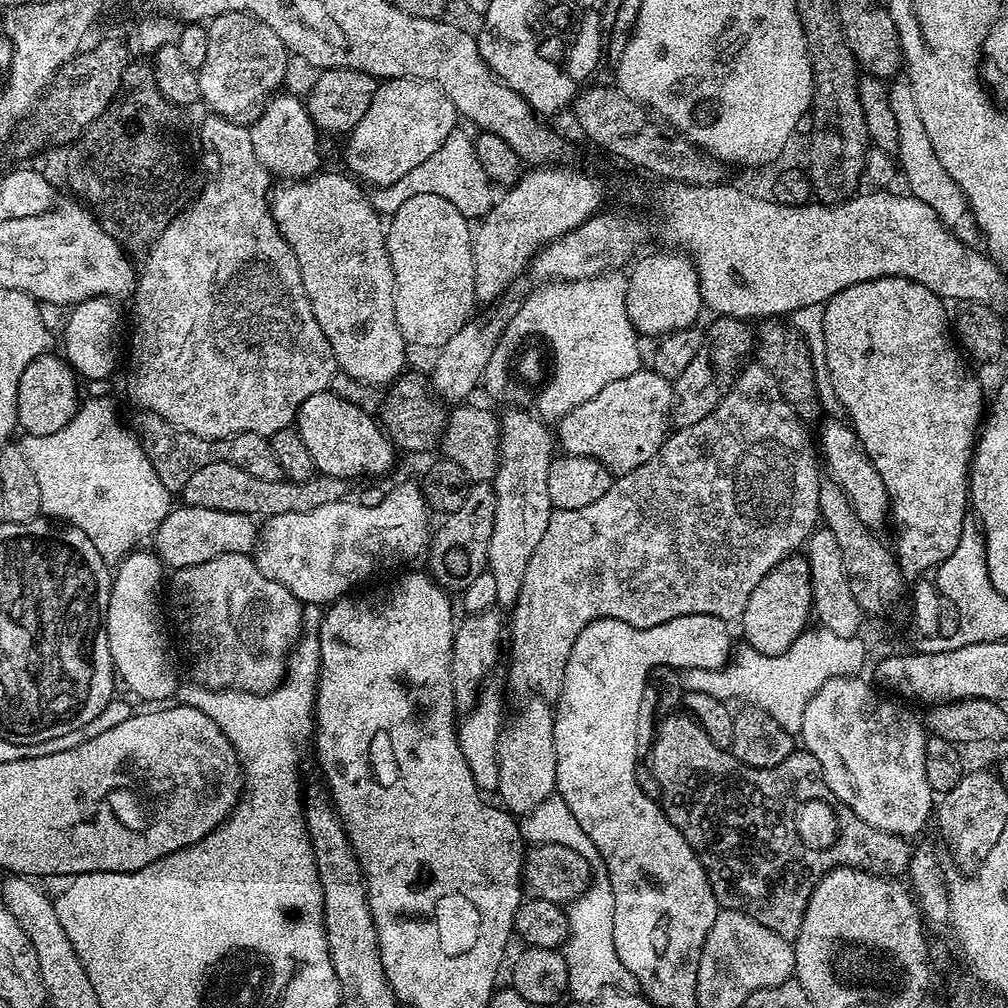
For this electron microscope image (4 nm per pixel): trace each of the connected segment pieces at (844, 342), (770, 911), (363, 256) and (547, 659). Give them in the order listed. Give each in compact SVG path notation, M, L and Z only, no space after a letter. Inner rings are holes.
M881 276L878 280L858 282L846 290L842 290L824 304L828 377L834 386L834 394L840 400L841 406L844 407L852 427L856 429L870 462L874 462L874 470L878 470L878 474L884 480L888 491L890 524L891 527L896 527L894 555L900 564L901 572L908 578L912 578L912 576L920 578L939 568L942 562L946 562L946 558L950 558L950 554L954 554L954 550L958 546L958 538L962 538L962 526L970 512L972 454L976 447L978 429L981 427L982 417L986 412L986 396L984 400L984 392L980 389L975 374L964 365L965 357L962 355L961 349L954 343L954 336L950 331L949 309L946 310L944 307L946 307L945 301L941 297L935 296L930 290L926 290L926 286L897 276Z
M687 714L678 715L665 715L665 720L657 726L656 737L652 740L650 767L661 787L659 803L666 818L700 857L706 870L706 878L721 909L738 910L754 918L754 922L766 926L766 930L774 930L774 934L778 934L784 940L795 942L800 933L808 899L818 879L816 876L804 876L804 852L808 852L810 848L816 850L828 844L832 846L830 854L834 858L846 858L856 862L866 860L866 864L884 864L888 866L888 870L907 873L908 864L912 860L913 845L905 837L883 832L869 824L862 826L860 836L860 830L854 830L854 822L848 824L852 811L831 790L826 790L825 787L820 792L814 792L812 786L812 790L806 792L804 774L818 767L818 758L814 758L814 754L806 750L794 750L778 766L751 768L738 762L738 758L733 756L729 749L714 746L714 742L710 742L706 730L702 730L697 720L693 720ZM844 834L850 834L850 838L846 840ZM816 838L820 838L822 842L812 842ZM856 838L862 838L862 848L848 848L854 846L854 842L860 846L860 840Z
M321 170L316 175L309 176L307 180L293 180L281 183L279 185L281 188L273 187L270 192L272 217L282 234L282 238L286 238L290 250L294 250L294 258L298 258L298 270L302 274L302 282L306 286L306 294L310 298L310 306L314 310L314 318L318 318L318 326L322 326L322 334L326 334L326 338L334 350L337 369L345 372L351 378L360 379L364 383L388 386L396 380L401 372L405 371L404 351L406 351L406 345L402 334L398 330L398 322L394 314L396 283L394 282L394 270L390 266L390 258L388 257L386 224L382 219L381 213L377 212L376 207L372 205L369 193L367 191L364 193L363 190L365 191L365 189L351 175L345 174L343 171L341 172Z
M758 362L749 363L741 368L736 381L732 383L732 388L726 394L726 398L722 398L720 405L710 414L706 414L706 418L702 418L702 422L694 422L688 428L682 428L673 431L671 435L664 441L664 445L658 450L658 454L654 454L654 458L650 458L650 462L646 462L642 466L638 466L638 470L633 472L625 472L617 475L613 479L610 490L606 490L606 494L602 494L602 498L598 498L598 502L590 502L590 506L582 506L578 510L556 510L553 511L550 522L546 526L546 534L542 534L542 542L538 542L538 550L534 550L534 558L530 558L530 566L526 566L526 578L522 582L522 590L520 596L516 599L514 609L512 611L512 620L510 616L510 644L512 640L512 666L510 668L510 676L512 678L512 688L516 692L532 692L536 698L555 698L560 695L562 690L562 678L566 674L566 662L570 658L570 650L574 646L574 642L578 638L578 634L582 634L582 630L586 630L586 626L590 626L590 622L595 620L624 620L628 624L635 624L642 628L650 626L658 626L662 622L670 622L674 618L682 618L690 614L710 614L719 620L727 620L729 622L739 621L741 614L746 610L746 602L750 602L750 593L754 590L754 586L758 586L758 582L762 582L762 578L766 578L766 574L770 574L770 570L774 570L774 566L778 566L786 557L793 555L797 550L805 547L806 541L818 527L820 520L820 507L818 506L818 494L822 483L822 468L818 463L818 452L814 447L814 440L808 437L808 432L804 428L796 409L789 404L788 399L778 390L778 386L774 382L774 378L770 378L770 374Z

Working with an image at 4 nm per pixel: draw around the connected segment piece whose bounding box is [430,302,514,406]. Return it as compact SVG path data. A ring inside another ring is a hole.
M505 302L497 303L489 312L477 315L468 320L458 334L450 342L446 342L443 348L439 349L436 365L430 369L430 381L436 396L441 401L455 406L461 402L467 401L468 396L477 387L481 387L484 379L484 371L502 338L502 334L508 328L508 324L514 318L514 308Z

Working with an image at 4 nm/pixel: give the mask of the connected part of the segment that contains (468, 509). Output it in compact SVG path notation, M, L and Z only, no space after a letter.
M476 482L468 489L466 502L457 512L443 517L444 525L433 531L426 548L427 571L441 588L449 593L463 593L488 566L490 534L494 534L494 512L496 510L496 489L491 483Z

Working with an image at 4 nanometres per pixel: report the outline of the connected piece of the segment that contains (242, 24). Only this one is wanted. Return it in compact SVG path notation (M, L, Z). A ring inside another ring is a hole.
M227 12L207 21L210 42L206 62L197 71L200 100L209 113L235 124L251 126L269 100L281 91L280 83L288 72L290 53L282 38L258 18L244 12Z

